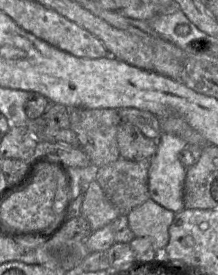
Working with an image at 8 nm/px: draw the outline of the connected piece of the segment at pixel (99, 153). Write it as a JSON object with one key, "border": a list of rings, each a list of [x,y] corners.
{"border":[[[114,108],[70,109],[70,128],[76,133],[92,168],[100,168],[119,159],[117,130],[120,122],[121,117]]]}

